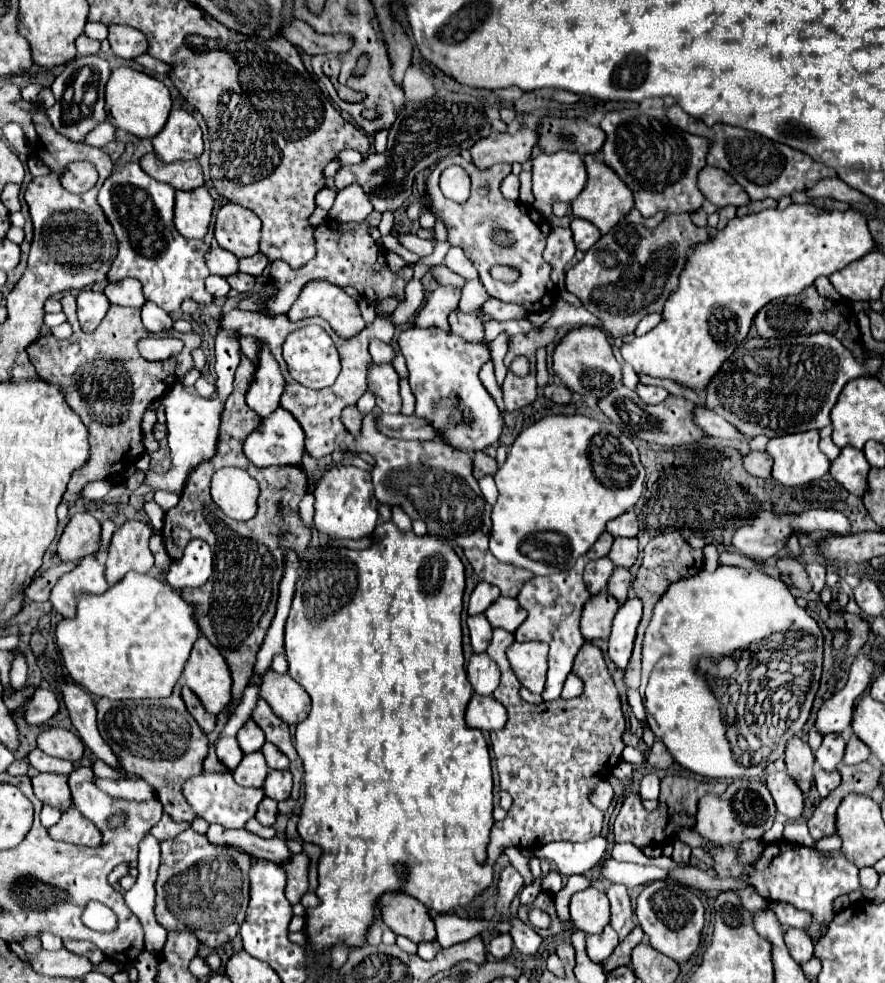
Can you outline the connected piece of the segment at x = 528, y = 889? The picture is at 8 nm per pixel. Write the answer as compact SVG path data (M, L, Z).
M535 878L529 886L524 886L519 894L521 904L531 905L538 894L542 891L541 879Z

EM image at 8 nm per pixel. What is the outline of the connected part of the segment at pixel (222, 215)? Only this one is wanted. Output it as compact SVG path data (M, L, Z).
M223 203L217 211L215 239L219 247L235 253L239 259L255 255L259 251L261 221L259 217L237 203Z

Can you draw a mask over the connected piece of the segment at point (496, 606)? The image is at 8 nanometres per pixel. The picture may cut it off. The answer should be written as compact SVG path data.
M499 597L497 601L493 601L493 605L485 611L487 621L493 627L501 627L509 633L515 633L515 629L525 621L527 613L525 609L517 603L517 599L507 599L507 597Z

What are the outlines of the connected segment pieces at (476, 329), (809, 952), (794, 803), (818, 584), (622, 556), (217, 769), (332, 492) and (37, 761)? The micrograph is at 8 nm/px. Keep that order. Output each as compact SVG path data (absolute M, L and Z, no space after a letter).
M453 311L451 315L449 315L449 325L451 325L451 331L453 333L457 333L459 337L463 337L465 341L475 341L475 343L481 343L481 345L487 345L487 349L491 349L489 347L489 343L485 341L485 331L483 331L483 323L471 313L471 315L465 315L465 313L461 313L461 311Z
M789 927L785 931L785 945L791 953L791 957L801 965L813 957L813 939L807 937L805 929L793 929Z
M775 771L767 777L767 789L771 791L777 811L781 811L783 815L787 815L789 819L797 819L803 811L803 793L797 787L797 783L793 781L793 777L789 777L783 771Z
M811 563L811 565L807 565L805 569L807 569L807 575L809 575L811 583L813 583L813 591L821 593L823 583L825 583L825 567L819 565L819 563Z
M617 537L609 555L607 555L617 567L633 567L635 559L637 559L637 539L625 539L625 537Z
M211 745L211 751L209 751L207 759L203 761L203 768L207 773L225 773L225 771L229 771L229 769L218 761L219 759L217 759L217 755L215 755L215 749L213 749L213 745Z
M341 467L327 471L315 487L315 529L319 535L337 537L371 537L377 527L377 501L373 499L371 475L357 467Z
M33 749L27 755L27 761L29 761L31 767L35 767L37 771L43 771L43 773L63 773L63 775L69 775L73 771L73 763L71 761L49 757L43 751L39 751L39 749Z

